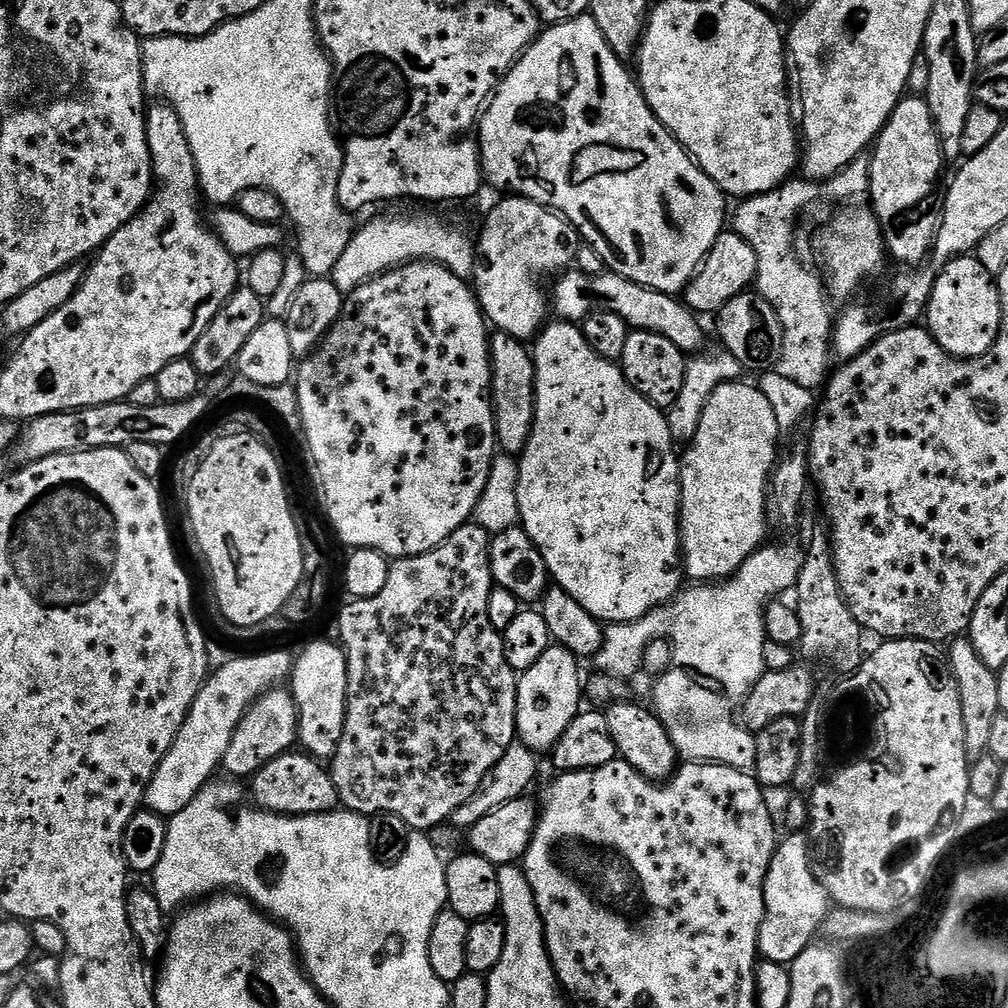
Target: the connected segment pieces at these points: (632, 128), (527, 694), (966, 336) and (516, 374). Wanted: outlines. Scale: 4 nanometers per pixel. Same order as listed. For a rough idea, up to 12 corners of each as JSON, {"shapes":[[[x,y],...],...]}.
{"shapes":[[[591,14],[478,121],[487,187],[683,293],[725,193]],[[553,643],[516,682],[516,735],[551,753],[580,715],[581,661]],[[975,255],[932,280],[926,327],[973,360],[1000,333],[1001,289]],[[493,331],[492,413],[501,453],[530,438],[536,367],[527,343]]]}

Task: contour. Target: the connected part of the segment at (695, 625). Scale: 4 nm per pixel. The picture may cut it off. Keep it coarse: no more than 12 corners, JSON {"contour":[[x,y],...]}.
{"contour":[[801,545],[680,601],[650,704],[681,761],[755,769],[734,713],[766,671],[764,613]]}

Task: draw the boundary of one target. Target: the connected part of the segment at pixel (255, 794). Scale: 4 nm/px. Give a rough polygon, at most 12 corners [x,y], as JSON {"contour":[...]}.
{"contour":[[300,750],[250,780],[250,800],[280,816],[333,811],[331,771]]}

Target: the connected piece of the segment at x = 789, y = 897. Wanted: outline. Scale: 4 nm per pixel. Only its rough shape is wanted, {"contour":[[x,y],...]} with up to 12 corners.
{"contour":[[800,834],[762,879],[759,955],[791,966],[817,939],[830,893]]}

